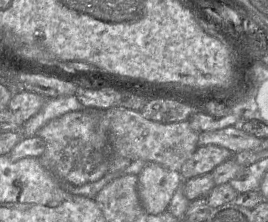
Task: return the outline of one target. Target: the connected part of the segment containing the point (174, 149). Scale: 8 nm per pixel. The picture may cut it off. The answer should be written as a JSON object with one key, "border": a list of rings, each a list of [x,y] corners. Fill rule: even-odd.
{"border":[[[114,106],[107,110],[85,108],[68,112],[49,121],[37,133],[45,143],[45,150],[38,158],[41,164],[56,178],[63,181],[62,188],[72,194],[94,199],[108,183],[125,175],[139,175],[148,162],[157,163],[169,170],[180,171],[182,165],[198,148],[199,133],[193,130],[188,121],[161,123],[145,118],[139,111]],[[120,156],[131,160],[124,170],[108,173],[110,158]]]}

